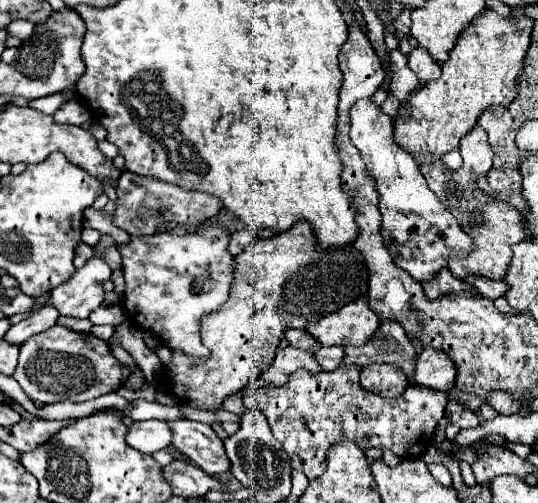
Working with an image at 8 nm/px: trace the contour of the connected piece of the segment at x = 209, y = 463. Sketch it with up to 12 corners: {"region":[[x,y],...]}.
{"region":[[178,420],[172,446],[218,476],[230,468],[208,424]]}

